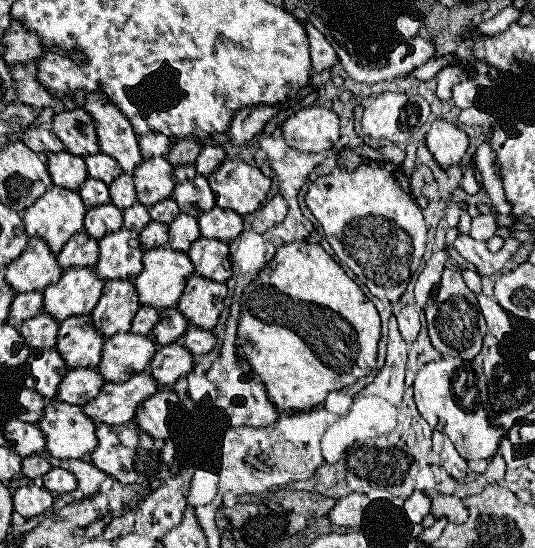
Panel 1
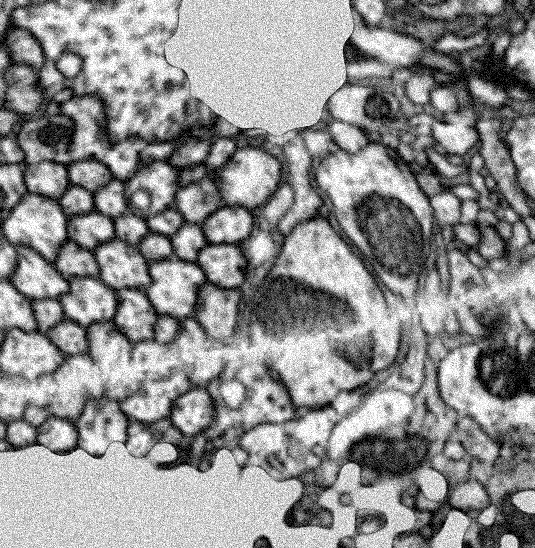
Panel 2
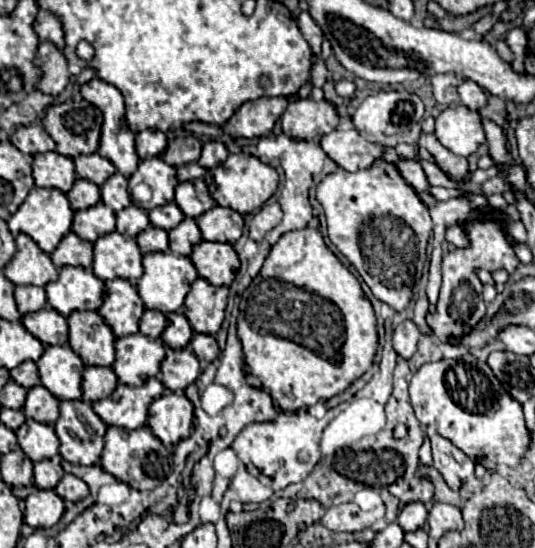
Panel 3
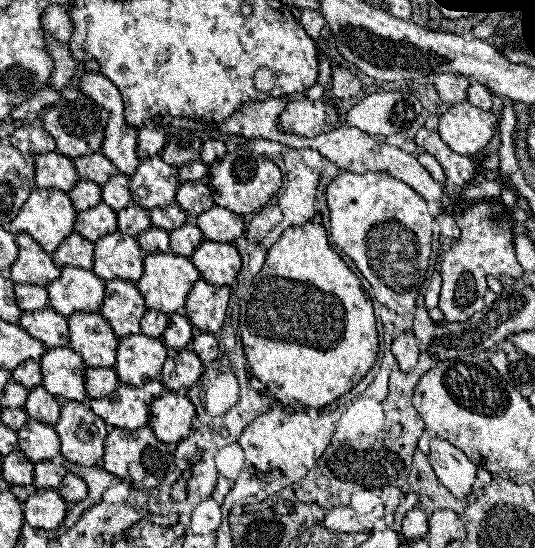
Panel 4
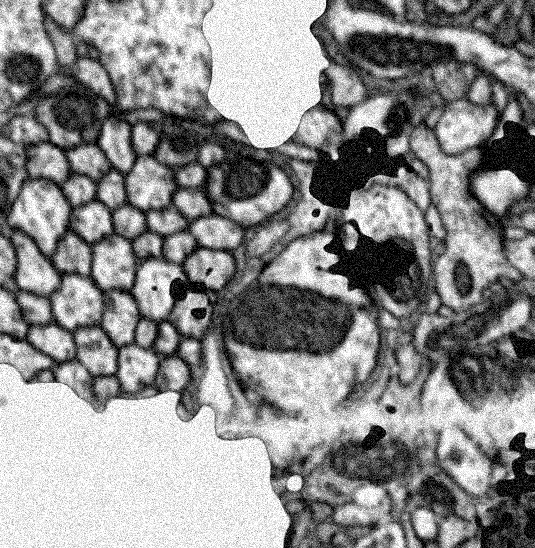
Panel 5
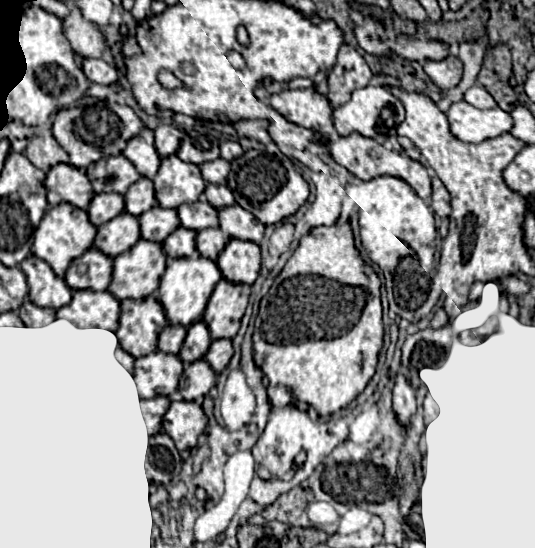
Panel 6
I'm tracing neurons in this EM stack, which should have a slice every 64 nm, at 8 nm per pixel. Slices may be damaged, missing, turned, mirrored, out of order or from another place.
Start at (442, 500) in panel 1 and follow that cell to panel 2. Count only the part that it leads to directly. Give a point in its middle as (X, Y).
(466, 496)

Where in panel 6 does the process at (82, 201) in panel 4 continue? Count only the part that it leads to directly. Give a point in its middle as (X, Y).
(103, 208)

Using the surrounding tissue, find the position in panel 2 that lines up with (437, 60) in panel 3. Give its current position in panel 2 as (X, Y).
(412, 64)

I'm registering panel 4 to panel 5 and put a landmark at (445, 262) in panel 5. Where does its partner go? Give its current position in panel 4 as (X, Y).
(451, 259)

